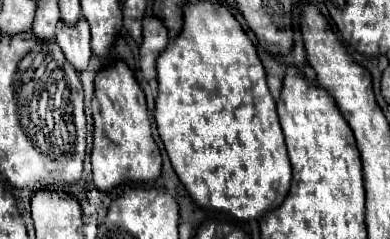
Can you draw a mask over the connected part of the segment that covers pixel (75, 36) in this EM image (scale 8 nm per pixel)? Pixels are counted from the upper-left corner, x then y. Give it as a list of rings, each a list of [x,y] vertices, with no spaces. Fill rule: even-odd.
[[[83,17],[79,19],[77,27],[67,27],[63,21],[57,25],[57,45],[79,75],[87,71],[93,53],[89,47],[89,25]]]

